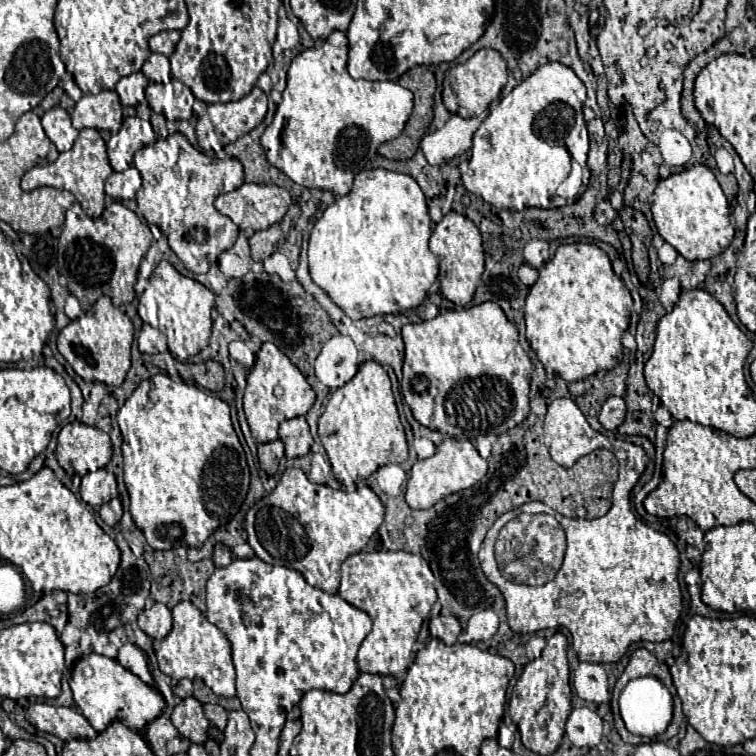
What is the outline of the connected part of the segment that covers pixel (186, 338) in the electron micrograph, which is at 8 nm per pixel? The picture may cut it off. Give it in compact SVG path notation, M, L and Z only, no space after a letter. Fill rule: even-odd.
M161 261L153 269L149 285L139 297L137 313L143 319L143 323L149 323L151 327L165 333L171 355L177 357L179 361L185 361L187 357L197 355L207 345L211 335L213 321L211 311L214 306L215 297L205 285L181 275L169 261Z

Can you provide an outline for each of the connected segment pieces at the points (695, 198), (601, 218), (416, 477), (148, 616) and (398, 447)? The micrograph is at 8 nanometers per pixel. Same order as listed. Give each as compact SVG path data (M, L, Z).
M693 165L681 173L661 179L651 195L651 211L657 233L689 261L711 259L723 253L735 235L729 221L727 197L713 171L705 165Z
M603 199L603 201L595 207L595 219L597 219L597 223L609 225L609 223L613 223L615 217L617 217L617 211L609 205L609 199Z
M449 437L437 447L437 453L433 457L421 459L413 465L411 477L407 481L407 491L405 491L407 505L411 509L431 509L443 497L469 489L481 477L485 477L485 473L487 473L487 461L477 453L477 449L471 445L471 441Z
M153 603L139 613L139 627L155 641L163 639L171 631L171 611L163 603Z
M365 361L357 375L331 395L319 417L319 439L327 451L335 479L347 489L379 467L407 459L405 431L395 407L391 381L377 361Z

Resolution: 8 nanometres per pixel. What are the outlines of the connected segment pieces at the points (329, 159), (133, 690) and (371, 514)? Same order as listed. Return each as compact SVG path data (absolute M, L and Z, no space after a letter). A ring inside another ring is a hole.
M333 31L323 43L305 49L291 61L283 99L277 105L273 123L261 137L261 145L271 165L281 169L291 181L303 187L327 189L335 197L341 197L351 191L355 175L375 157L379 145L403 131L411 109L413 93L397 81L357 81L347 73L347 37L343 31Z
M89 653L75 663L69 685L77 709L87 717L87 721L91 721L95 731L105 731L111 721L121 721L127 727L139 731L151 723L165 707L165 701L157 689L145 685L137 675L121 667L115 659L97 653Z
M287 469L277 487L259 499L245 515L247 543L259 559L271 565L283 565L299 571L305 581L325 593L337 593L341 579L341 563L365 549L371 535L383 523L385 507L381 499L367 487L353 493L317 485L305 477L301 469Z

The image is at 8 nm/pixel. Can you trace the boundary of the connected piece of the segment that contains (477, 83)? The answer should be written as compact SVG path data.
M479 49L469 61L463 65L455 65L445 71L443 81L443 105L449 113L459 117L481 117L487 107L501 95L501 89L507 83L507 65L503 57L495 49Z

